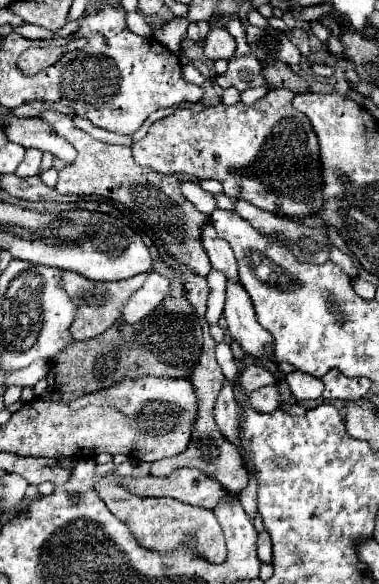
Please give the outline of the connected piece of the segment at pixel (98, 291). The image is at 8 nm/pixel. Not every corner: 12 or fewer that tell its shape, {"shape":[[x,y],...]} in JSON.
{"shape":[[62,270],[62,288],[78,304],[74,340],[90,340],[120,318],[148,274],[94,282]]}

